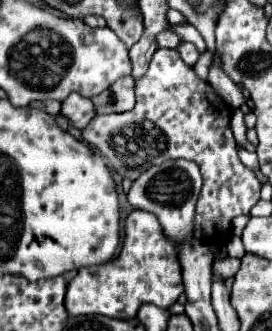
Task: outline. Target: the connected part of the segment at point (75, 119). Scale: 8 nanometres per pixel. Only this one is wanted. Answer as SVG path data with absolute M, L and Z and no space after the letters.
M70 93L64 101L62 101L62 109L60 115L70 119L70 123L76 129L82 129L84 125L88 125L88 121L94 117L94 105L90 99L82 97L80 93Z

